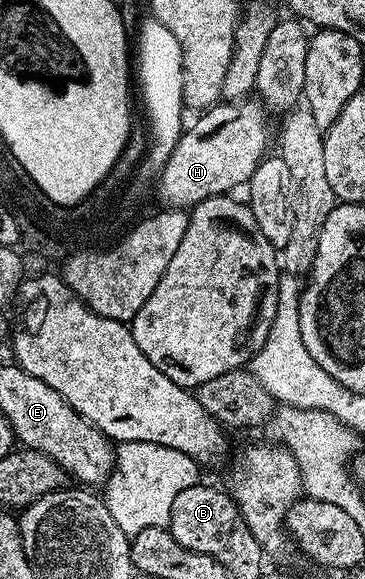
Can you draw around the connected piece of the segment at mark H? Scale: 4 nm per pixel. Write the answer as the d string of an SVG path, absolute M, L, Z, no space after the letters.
M249 98L244 102L221 102L216 106L204 109L193 125L191 123L182 131L178 144L167 159L159 179L161 196L168 207L173 210L189 210L193 205L203 202L212 196L223 196L232 193L232 188L248 185L262 160L266 159L265 147L269 144L269 124L267 113L256 99Z

